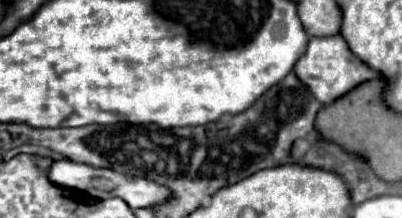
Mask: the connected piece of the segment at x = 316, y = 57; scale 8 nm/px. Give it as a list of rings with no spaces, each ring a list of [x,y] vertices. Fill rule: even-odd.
[[[343,35],[311,37],[307,53],[295,65],[295,73],[313,91],[313,95],[323,105],[331,105],[335,99],[349,93],[349,89],[355,89],[357,85],[381,75],[381,73],[377,73],[375,69],[371,69],[369,65],[365,65],[359,57],[355,57],[351,53],[351,49],[349,49],[347,41],[343,39]]]

